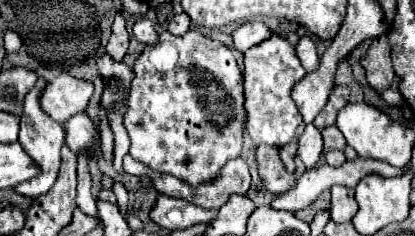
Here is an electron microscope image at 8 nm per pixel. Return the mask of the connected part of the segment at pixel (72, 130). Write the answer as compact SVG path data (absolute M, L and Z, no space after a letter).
M77 114L77 116L71 116L71 120L67 120L67 126L65 126L65 144L73 152L79 152L79 150L87 148L89 154L91 154L91 160L95 160L93 158L95 128L93 128L93 122L89 120L87 114Z

